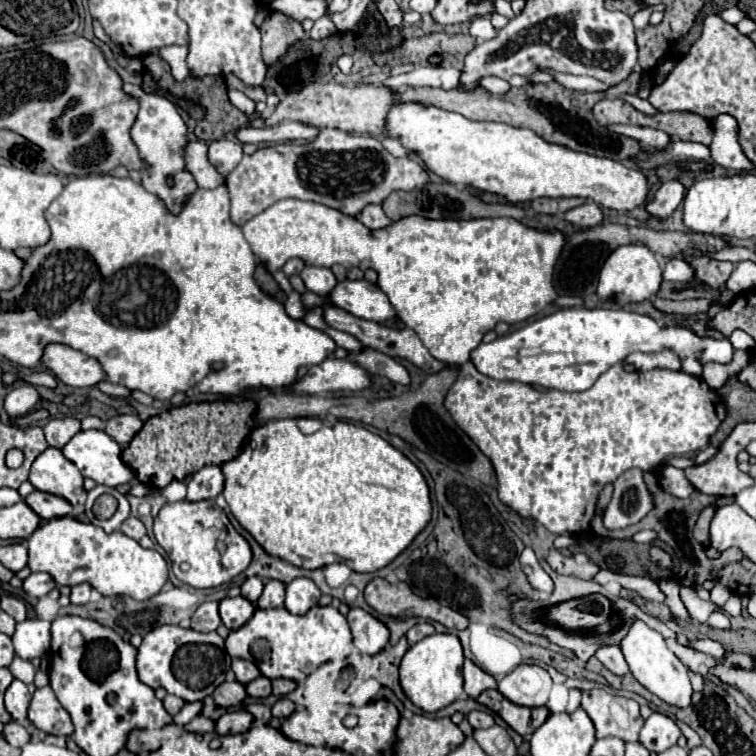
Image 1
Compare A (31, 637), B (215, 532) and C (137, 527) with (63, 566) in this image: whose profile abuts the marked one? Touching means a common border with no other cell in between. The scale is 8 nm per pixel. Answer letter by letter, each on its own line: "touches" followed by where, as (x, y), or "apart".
A: apart
B: touches (169, 565)
C: touches (128, 536)

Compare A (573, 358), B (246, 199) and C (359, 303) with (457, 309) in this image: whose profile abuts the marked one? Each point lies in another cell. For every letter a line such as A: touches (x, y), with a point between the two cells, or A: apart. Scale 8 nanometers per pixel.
A: touches (473, 350)
B: touches (301, 199)
C: touches (388, 300)

